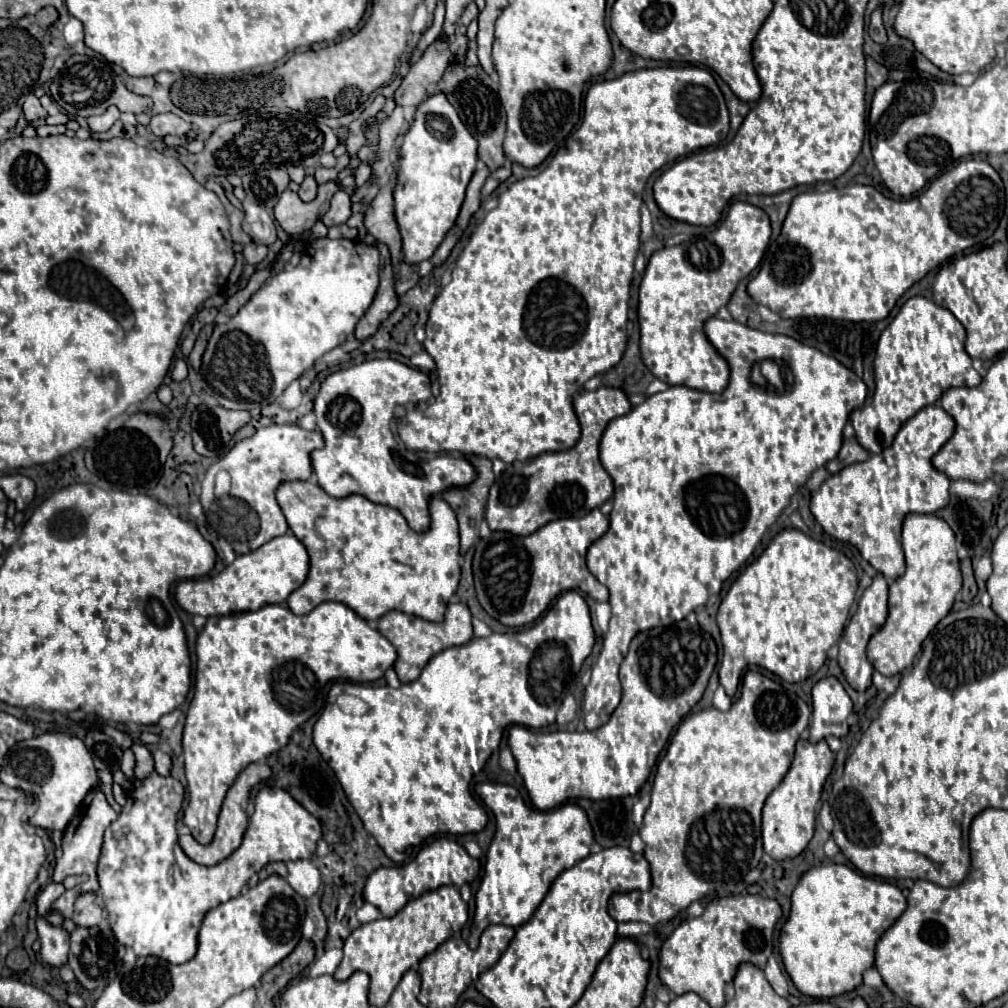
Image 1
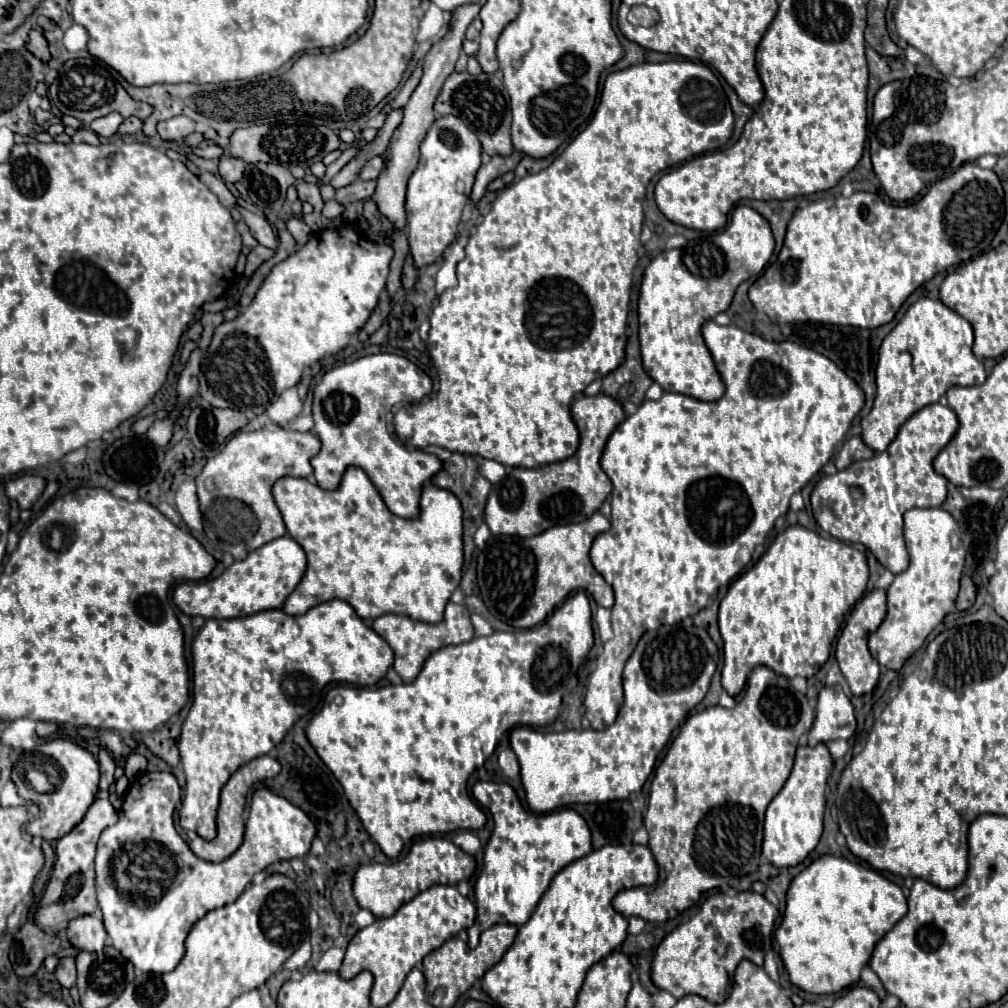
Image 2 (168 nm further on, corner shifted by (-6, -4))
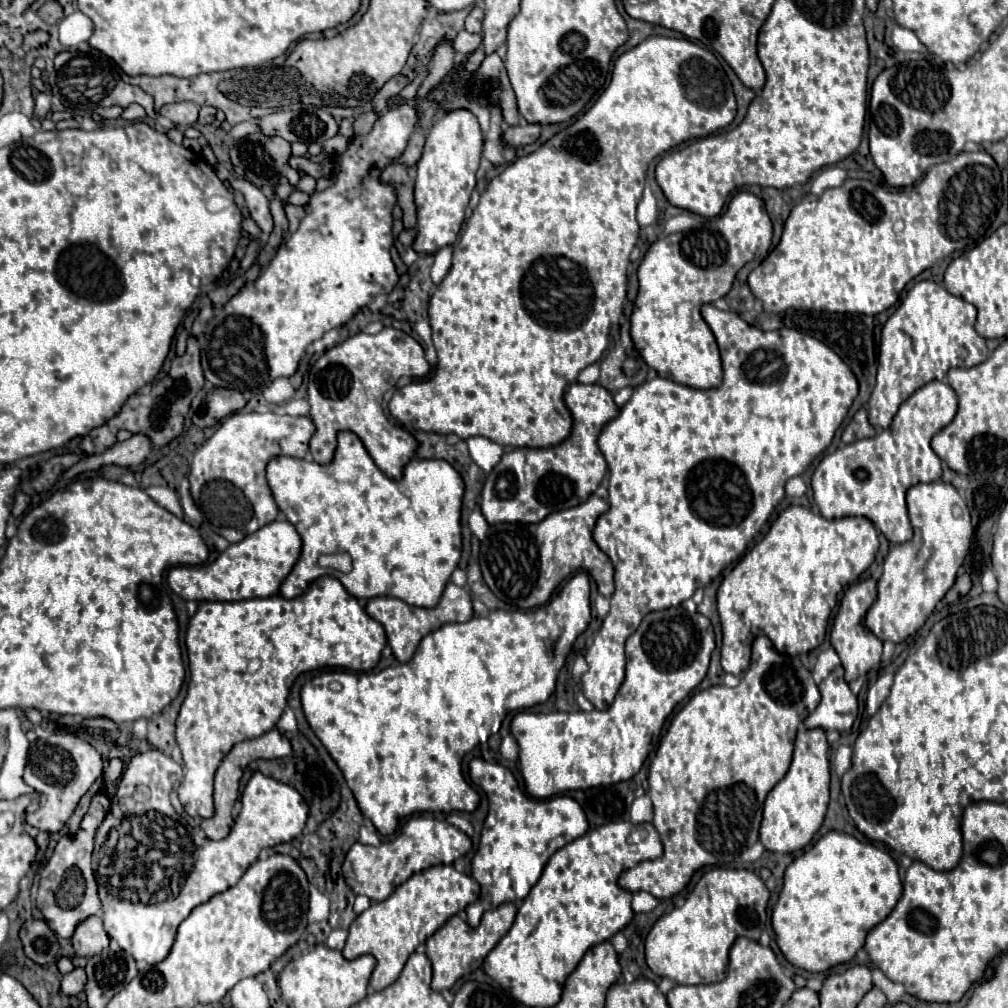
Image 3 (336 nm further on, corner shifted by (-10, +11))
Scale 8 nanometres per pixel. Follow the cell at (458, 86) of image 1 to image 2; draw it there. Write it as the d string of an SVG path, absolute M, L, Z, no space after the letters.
M469 71L463 73L451 73L449 79L445 81L437 101L435 101L435 115L455 115L467 127L475 131L475 135L481 141L481 147L487 155L503 155L509 157L513 155L513 145L511 145L511 109L505 101L505 87L503 83L489 73L481 75L471 75Z

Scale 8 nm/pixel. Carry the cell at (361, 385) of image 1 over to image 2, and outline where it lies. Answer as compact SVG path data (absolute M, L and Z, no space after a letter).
M367 355L353 363L327 371L313 393L315 433L323 447L311 459L315 479L321 489L337 489L349 467L361 467L379 489L387 509L403 519L417 517L419 497L425 481L443 467L437 455L407 451L387 433L385 415L403 403L421 401L433 391L429 375L401 355Z

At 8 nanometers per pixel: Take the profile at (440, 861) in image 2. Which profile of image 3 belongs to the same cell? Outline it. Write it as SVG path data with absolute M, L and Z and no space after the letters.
M413 816L409 818L401 832L379 846L367 846L355 842L343 862L343 878L351 886L355 894L367 896L371 902L385 900L405 878L413 876L415 872L435 866L435 864L453 864L459 856L465 856L471 850L471 840L465 832L451 826L445 820L427 818L427 816Z

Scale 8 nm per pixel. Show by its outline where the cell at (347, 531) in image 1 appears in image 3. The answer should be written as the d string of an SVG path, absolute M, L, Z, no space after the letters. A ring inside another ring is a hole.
M339 432L339 444L335 456L329 464L307 462L303 458L277 456L267 464L267 482L271 494L279 506L279 512L295 526L301 536L303 548L301 556L295 562L291 574L283 580L279 594L283 598L301 596L307 586L319 576L335 576L347 592L355 598L375 598L375 596L393 596L411 606L433 608L443 588L457 568L461 558L461 498L463 498L463 480L459 472L445 460L421 460L411 458L399 480L387 478L367 454L363 442L355 432ZM331 552L349 552L353 558L353 570L349 574L337 572L333 568L319 568L319 554Z

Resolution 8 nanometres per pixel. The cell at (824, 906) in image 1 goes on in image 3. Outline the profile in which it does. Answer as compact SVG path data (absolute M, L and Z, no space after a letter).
M831 830L785 870L783 888L771 912L777 946L793 966L827 972L855 956L865 944L867 932L895 908L901 892L897 864L885 850Z

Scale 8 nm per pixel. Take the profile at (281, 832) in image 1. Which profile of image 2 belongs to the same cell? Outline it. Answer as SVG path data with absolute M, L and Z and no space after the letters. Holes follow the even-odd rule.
M171 771L143 773L137 781L133 781L129 793L123 799L123 807L119 811L119 821L101 833L101 839L97 845L97 857L95 857L97 879L95 879L95 883L97 883L97 899L99 899L99 907L103 911L103 923L105 923L107 935L111 937L111 945L117 951L121 951L121 955L127 961L131 961L135 967L139 967L141 971L147 971L147 973L173 971L185 955L185 939L187 939L191 927L203 915L207 915L211 909L219 909L227 903L233 903L245 891L245 887L251 883L253 875L263 871L271 863L283 861L283 859L305 857L311 849L315 835L317 835L313 821L299 807L295 807L291 801L287 801L285 797L281 797L269 789L259 789L253 793L253 799L251 799L243 845L229 859L225 859L221 863L209 863L209 861L203 861L197 855L193 855L189 845L175 831L173 813L175 813L179 799L181 799L181 787ZM147 841L155 843L159 847L159 857L155 857L155 865L157 865L155 869L159 871L155 875L155 897L137 895L137 893L123 895L121 889L117 887L113 861L119 857L119 853L125 849L125 845L129 845L129 843L137 845L137 843L147 843Z

